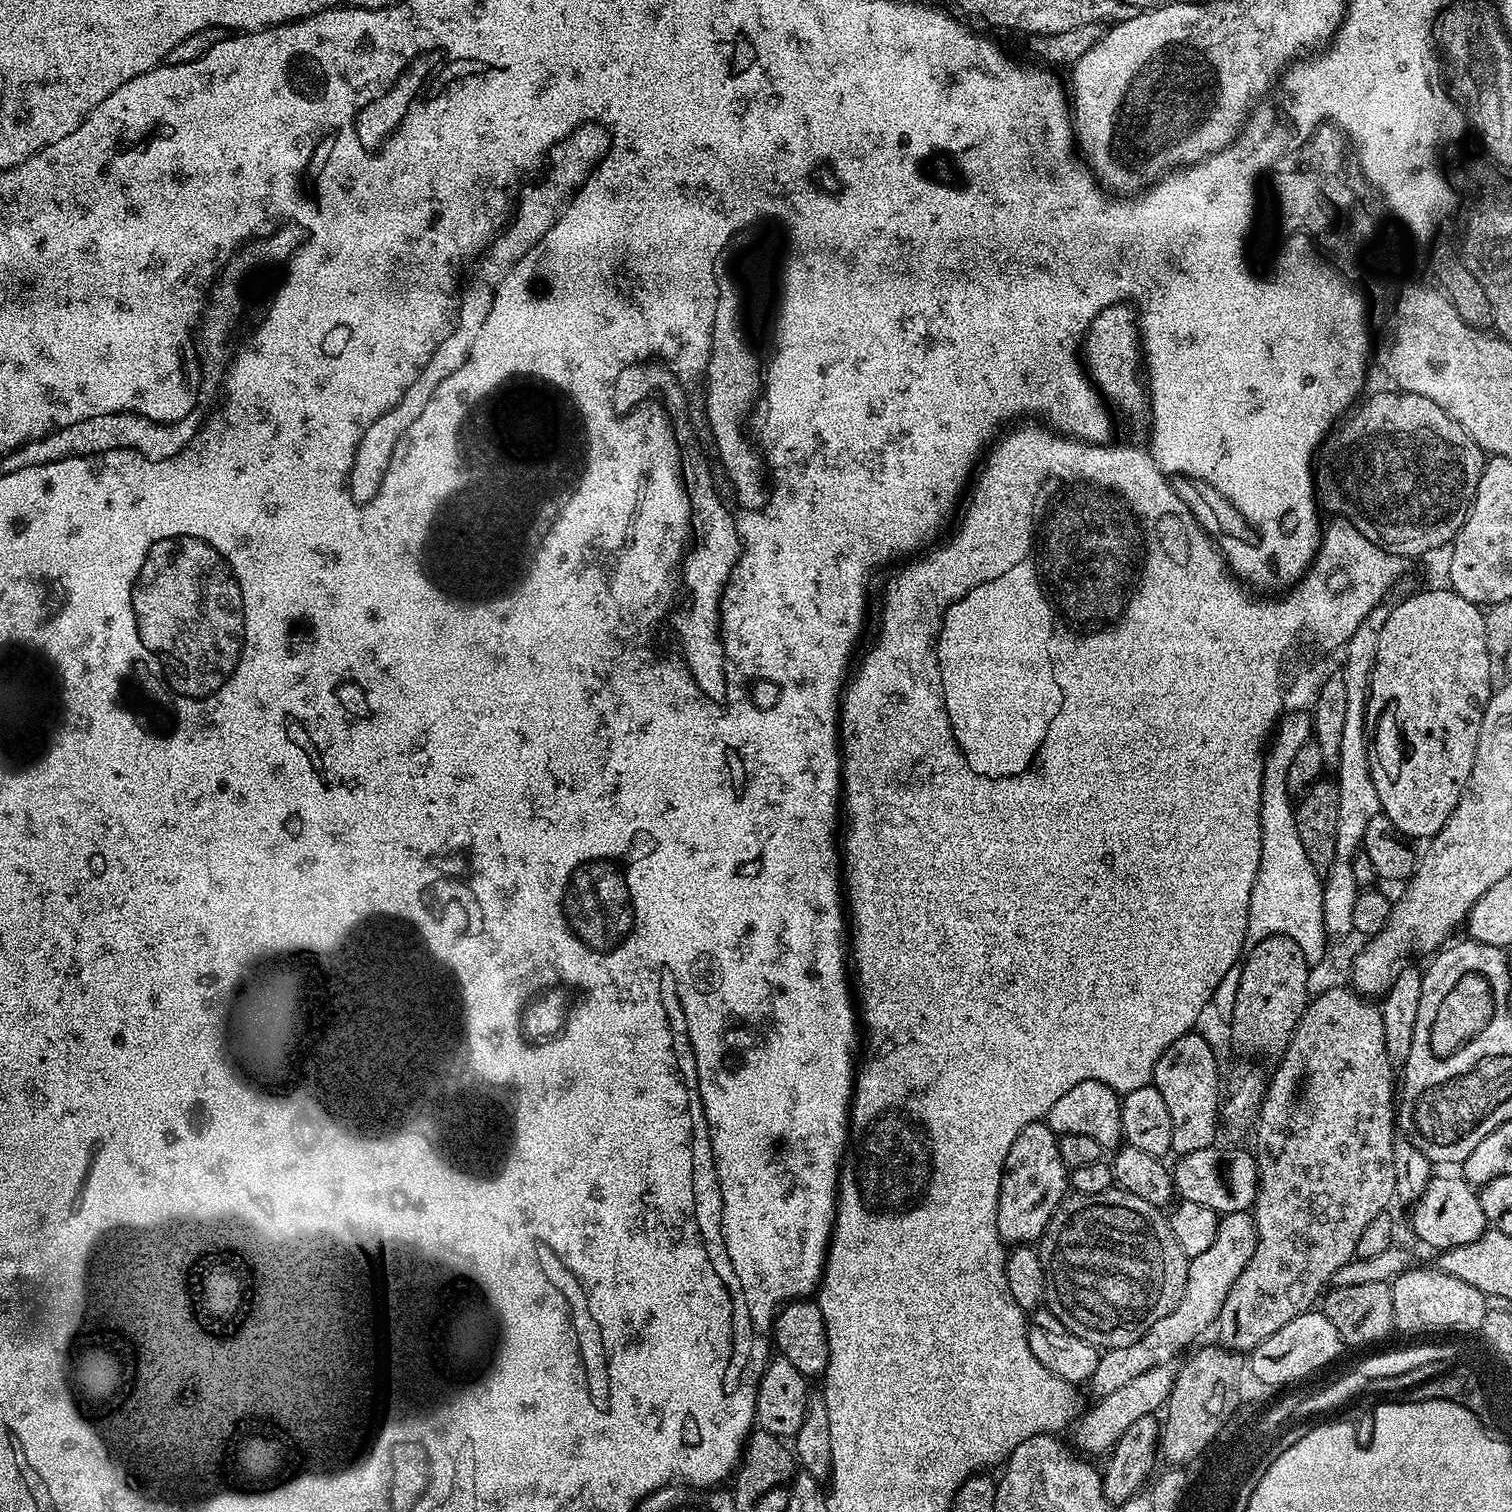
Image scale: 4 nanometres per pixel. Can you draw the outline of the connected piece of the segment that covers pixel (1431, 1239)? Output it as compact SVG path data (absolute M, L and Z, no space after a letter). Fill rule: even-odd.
M1433 1175L1432 1181L1426 1186L1426 1190L1415 1201L1412 1212L1412 1228L1416 1236L1424 1244L1429 1244L1435 1250L1453 1248L1454 1246L1466 1246L1468 1242L1474 1242L1489 1227L1486 1214L1482 1210L1479 1191L1464 1179L1463 1175L1440 1176Z

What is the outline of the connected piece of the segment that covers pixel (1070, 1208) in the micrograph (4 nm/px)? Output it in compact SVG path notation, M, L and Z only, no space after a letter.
M1113 1186L1102 1194L1090 1194L1089 1196L1072 1194L1061 1200L1038 1247L1040 1247L1040 1264L1044 1267L1042 1283L1047 1311L1054 1313L1058 1322L1062 1322L1062 1326L1066 1326L1066 1330L1078 1334L1078 1338L1090 1342L1098 1350L1121 1348L1138 1342L1138 1338L1146 1335L1150 1326L1154 1326L1154 1322L1158 1322L1158 1318L1166 1318L1166 1314L1170 1314L1174 1310L1174 1306L1178 1306L1178 1302L1182 1302L1182 1294L1186 1290L1190 1257L1182 1254L1182 1246L1178 1246L1178 1238L1174 1238L1169 1217L1161 1209L1150 1206L1150 1202L1142 1202L1142 1198L1138 1198L1138 1194L1130 1194L1119 1186Z

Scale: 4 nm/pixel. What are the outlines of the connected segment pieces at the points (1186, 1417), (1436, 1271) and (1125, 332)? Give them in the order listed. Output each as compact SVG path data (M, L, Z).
M1218 1344L1199 1348L1182 1366L1179 1365L1164 1408L1166 1418L1162 1420L1158 1448L1163 1461L1165 1458L1171 1467L1181 1467L1194 1460L1236 1400L1238 1364L1243 1357Z
M1414 1266L1391 1281L1394 1294L1395 1331L1420 1336L1423 1332L1472 1332L1483 1329L1484 1315L1488 1312L1483 1292L1440 1271L1439 1267Z
M1131 303L1112 304L1092 319L1092 325L1084 333L1082 341L1082 363L1088 379L1096 385L1105 401L1113 405L1116 403L1122 411L1129 412L1132 416L1149 407L1146 384L1142 379L1142 345L1138 313Z

